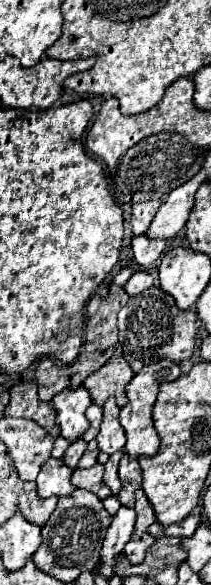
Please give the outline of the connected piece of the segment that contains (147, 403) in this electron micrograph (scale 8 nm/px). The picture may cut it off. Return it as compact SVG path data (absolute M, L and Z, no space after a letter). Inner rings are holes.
M163 359L163 361L157 361L157 363L149 363L147 367L143 367L133 379L131 383L127 385L127 405L121 407L121 425L127 433L127 445L125 445L125 453L129 455L129 459L139 459L139 457L151 457L157 453L159 449L159 435L153 427L153 419L151 419L151 411L153 411L153 405L155 405L155 399L157 399L157 393L159 393L159 387L161 383L169 383L169 381L175 381L177 377L181 375L179 371L179 365L177 363L171 363L169 359Z

